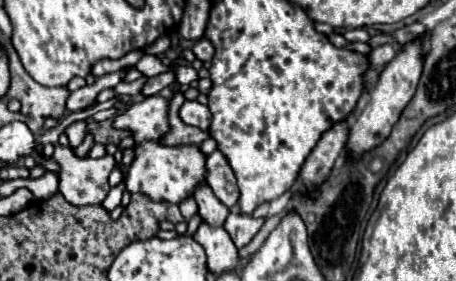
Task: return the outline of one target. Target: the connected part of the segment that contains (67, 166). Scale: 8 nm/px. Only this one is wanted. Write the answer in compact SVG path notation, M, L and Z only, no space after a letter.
M56 144L54 156L60 164L60 192L74 206L102 204L108 196L108 174L114 170L114 156L104 156L100 160L94 158L76 158L72 148Z

